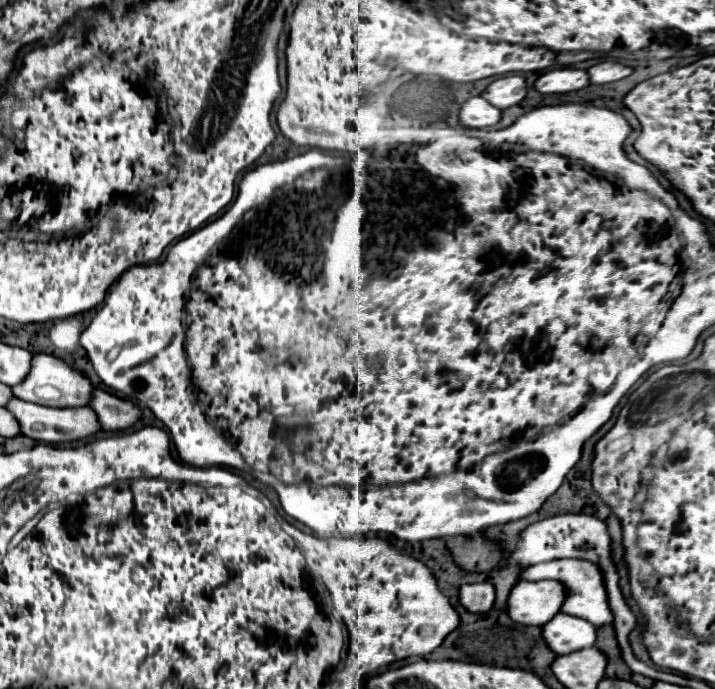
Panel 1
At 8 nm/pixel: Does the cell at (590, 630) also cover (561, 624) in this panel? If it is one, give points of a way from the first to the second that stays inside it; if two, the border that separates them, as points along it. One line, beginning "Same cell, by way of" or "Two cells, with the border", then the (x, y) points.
Same cell, by way of (576, 633)

